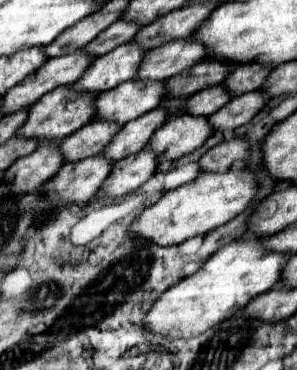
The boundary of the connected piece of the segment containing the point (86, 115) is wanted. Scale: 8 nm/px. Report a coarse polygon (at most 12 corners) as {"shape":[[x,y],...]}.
{"shape":[[60,86],[28,114],[20,136],[66,138],[96,116],[94,92]]}

